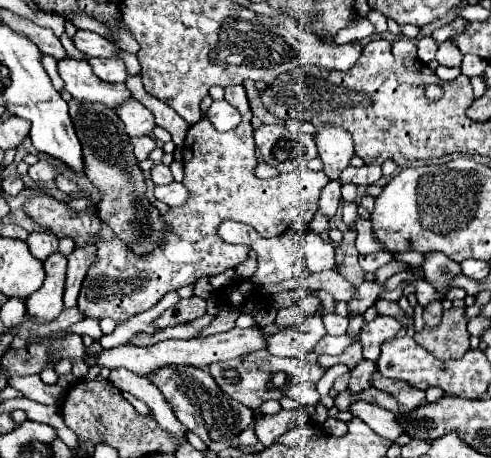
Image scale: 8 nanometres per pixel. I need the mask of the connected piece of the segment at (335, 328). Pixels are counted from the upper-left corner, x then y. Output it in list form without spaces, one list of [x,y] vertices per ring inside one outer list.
[[[327,314],[327,316],[323,316],[323,324],[327,328],[327,334],[343,336],[343,334],[347,334],[349,318],[347,316],[339,316],[339,314]]]

